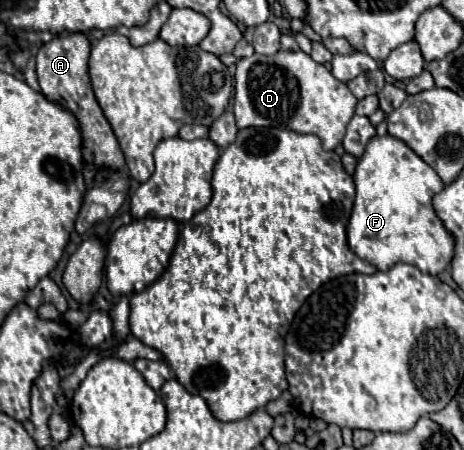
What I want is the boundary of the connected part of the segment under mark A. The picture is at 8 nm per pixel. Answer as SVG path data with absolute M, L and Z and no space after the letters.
M66 34L66 36L52 38L50 42L42 44L36 54L38 82L42 84L42 94L48 100L60 104L62 108L70 110L76 116L82 130L84 160L88 164L94 164L96 168L122 170L126 166L124 154L92 92L92 84L88 76L88 58L90 58L90 40L84 34Z

